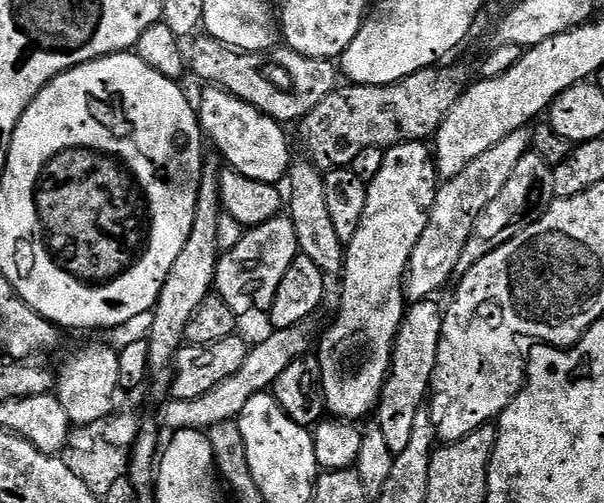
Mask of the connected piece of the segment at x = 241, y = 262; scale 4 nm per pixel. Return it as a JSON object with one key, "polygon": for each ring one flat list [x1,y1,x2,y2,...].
{"polygon":[[288,217,251,227,233,249,221,252,214,274,214,291,228,301,228,309,235,311,239,317,246,317,249,311,254,310,269,312,276,289,280,289,284,273,288,273,288,265,292,265,299,253,296,229]]}

